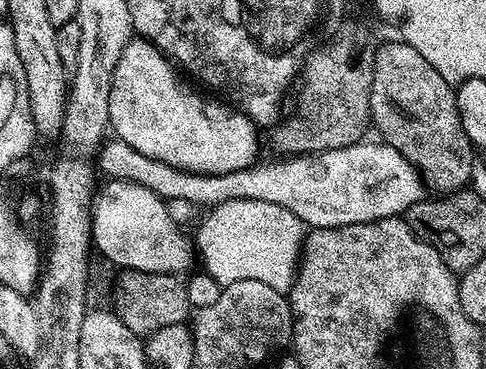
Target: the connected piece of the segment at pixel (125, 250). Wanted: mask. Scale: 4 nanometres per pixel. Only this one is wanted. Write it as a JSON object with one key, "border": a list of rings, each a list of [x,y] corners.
{"border":[[[109,179],[96,188],[92,206],[89,208],[92,246],[109,263],[125,271],[147,273],[188,272],[195,261],[195,251],[185,240],[172,217],[165,212],[166,200],[151,189],[127,179]]]}

